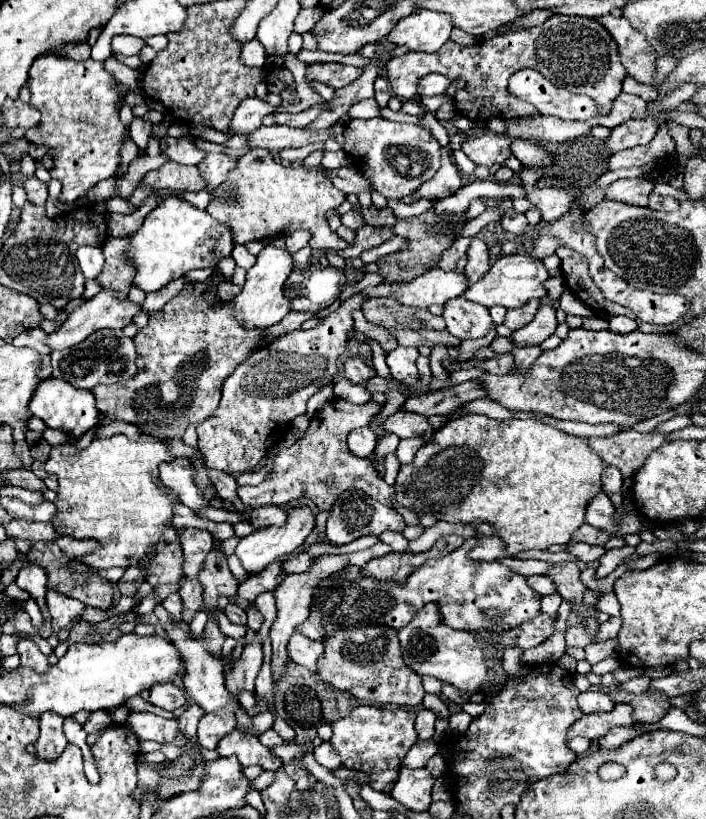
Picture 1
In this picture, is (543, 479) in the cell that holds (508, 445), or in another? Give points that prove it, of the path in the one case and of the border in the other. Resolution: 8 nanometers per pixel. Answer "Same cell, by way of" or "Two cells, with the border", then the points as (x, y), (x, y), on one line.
Same cell, by way of (539, 482)

